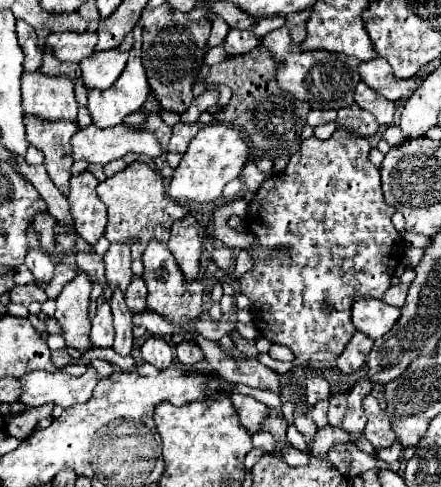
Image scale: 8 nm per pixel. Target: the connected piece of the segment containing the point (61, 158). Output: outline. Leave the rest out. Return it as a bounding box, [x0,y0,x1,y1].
[24,115,78,197]

